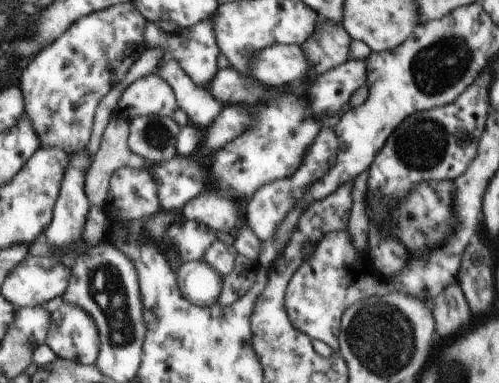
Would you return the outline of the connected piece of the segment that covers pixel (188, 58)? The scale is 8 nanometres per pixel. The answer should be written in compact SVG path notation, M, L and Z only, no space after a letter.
M212 17L210 20L198 22L189 28L170 27L163 21L149 21L145 25L144 32L145 50L153 47L163 47L196 85L207 90L210 87L210 82L218 73L218 58L220 55L220 48L214 35L213 21L214 18Z

